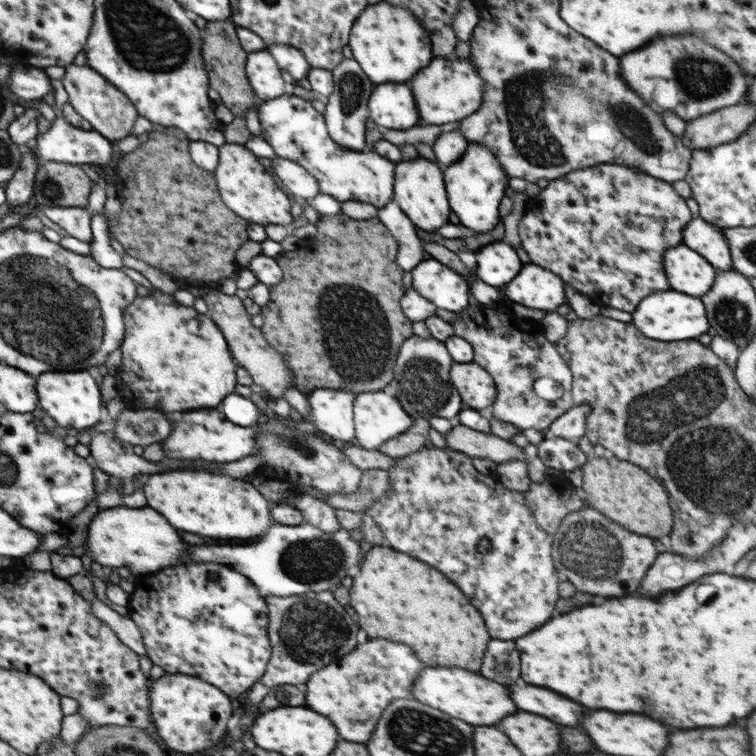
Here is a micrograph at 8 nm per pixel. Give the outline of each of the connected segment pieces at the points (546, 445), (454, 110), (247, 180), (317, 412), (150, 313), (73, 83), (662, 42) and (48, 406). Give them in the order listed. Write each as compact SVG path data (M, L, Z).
M549 435L538 444L537 454L547 467L563 472L579 469L589 459L577 443Z
M458 57L433 58L428 66L416 74L412 90L420 118L430 122L430 125L450 126L474 115L480 109L484 97L484 83L476 67L470 63L470 59Z
M228 143L220 147L219 162L213 176L224 204L238 216L250 223L262 226L279 224L290 229L293 222L290 198L266 172L266 162L257 158L247 147Z
M314 389L307 395L310 422L332 439L352 443L355 438L353 404L356 395L342 389Z
M152 287L147 296L134 299L134 308L130 308L130 316L126 316L125 328L126 344L120 346L122 359L119 371L122 381L129 388L126 388L128 392L122 392L119 397L124 401L126 409L156 409L178 416L184 410L214 408L222 403L224 397L235 392L238 364L222 331L208 314L197 312L193 306L184 306L172 294Z
M72 63L65 67L65 75L61 81L69 95L69 104L76 113L87 120L95 132L110 142L128 137L138 114L136 114L137 108L132 106L133 101L128 100L126 93L116 88L116 85L110 83L97 69L88 64L77 66Z
M690 34L656 38L646 48L640 48L638 52L630 52L624 58L626 60L620 60L622 75L626 83L638 93L641 100L658 114L672 112L686 122L745 101L746 92L751 83L750 78L742 71L742 67L734 62L734 59L718 47L710 45L708 41L698 40L696 36L690 36Z
M88 370L82 372L44 372L38 376L38 396L42 396L42 410L51 416L61 432L72 427L78 430L92 427L100 420L102 400L100 388Z

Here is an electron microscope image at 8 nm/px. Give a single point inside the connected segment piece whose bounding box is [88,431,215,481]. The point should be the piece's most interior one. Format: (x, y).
(108, 454)

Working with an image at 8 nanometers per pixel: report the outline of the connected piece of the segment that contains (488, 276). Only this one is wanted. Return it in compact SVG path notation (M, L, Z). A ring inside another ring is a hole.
M504 242L484 246L476 254L476 260L478 260L478 266L476 266L478 278L490 286L508 284L522 268L522 262L516 250Z

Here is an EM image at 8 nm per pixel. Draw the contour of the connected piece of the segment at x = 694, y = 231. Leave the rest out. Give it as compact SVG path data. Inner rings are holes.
M693 217L683 231L683 244L698 252L717 270L733 268L730 246L722 230L702 217Z

